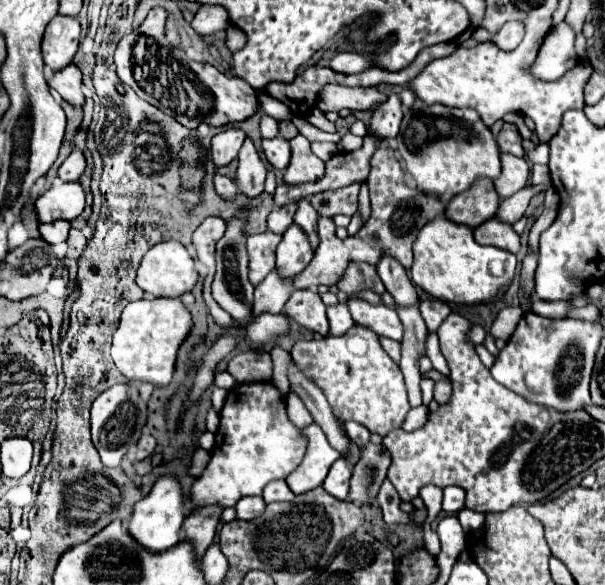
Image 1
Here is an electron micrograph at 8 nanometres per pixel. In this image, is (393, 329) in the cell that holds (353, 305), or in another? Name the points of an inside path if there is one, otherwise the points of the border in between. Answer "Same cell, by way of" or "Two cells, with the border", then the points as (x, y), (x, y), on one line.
Same cell, by way of (392, 330)

